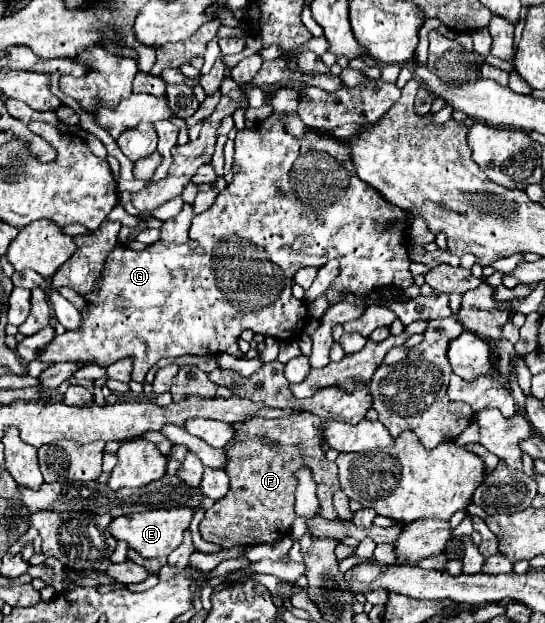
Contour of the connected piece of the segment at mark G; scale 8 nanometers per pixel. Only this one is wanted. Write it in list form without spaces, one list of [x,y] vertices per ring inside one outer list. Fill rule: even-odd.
[[[280,88],[272,98],[272,116],[236,134],[234,180],[218,194],[206,212],[192,220],[190,240],[186,244],[164,244],[158,240],[142,252],[116,246],[106,260],[98,290],[84,296],[90,310],[82,314],[82,330],[54,336],[54,340],[36,354],[36,360],[44,364],[74,362],[80,366],[98,364],[108,368],[116,360],[130,356],[134,360],[132,380],[144,382],[146,372],[160,358],[178,358],[184,354],[208,356],[218,352],[240,358],[242,352],[236,346],[236,338],[246,328],[256,334],[276,336],[278,340],[296,340],[308,320],[308,308],[292,296],[292,278],[298,268],[320,268],[330,258],[340,262],[340,276],[326,291],[329,306],[340,301],[343,290],[370,294],[384,286],[410,286],[412,260],[406,242],[410,212],[394,206],[358,178],[348,142],[312,130],[306,130],[302,138],[286,132],[284,118],[296,112],[298,102],[300,94],[296,90]]]

